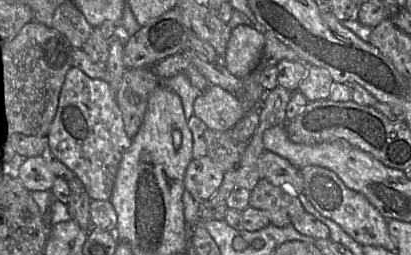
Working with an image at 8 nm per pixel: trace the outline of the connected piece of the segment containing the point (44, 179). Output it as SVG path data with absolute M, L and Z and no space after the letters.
M42 155L27 156L20 160L17 174L29 191L51 190L56 178Z

